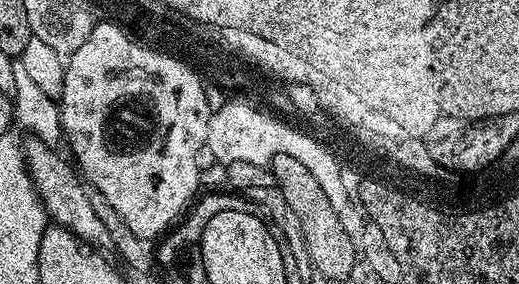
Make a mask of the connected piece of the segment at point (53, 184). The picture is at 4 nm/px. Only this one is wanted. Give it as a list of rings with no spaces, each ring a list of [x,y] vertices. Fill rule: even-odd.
[[[30,138],[30,141],[27,139],[24,144],[26,169],[30,171],[34,188],[38,191],[38,197],[42,200],[42,207],[45,208],[47,217],[57,227],[67,228],[91,248],[109,249],[110,235],[104,222],[100,222],[99,216],[96,215],[96,210],[92,210],[92,202],[88,202],[87,185],[80,179],[75,165],[65,155],[62,157],[60,153],[53,152],[50,148],[53,147],[47,141],[37,138]]]

